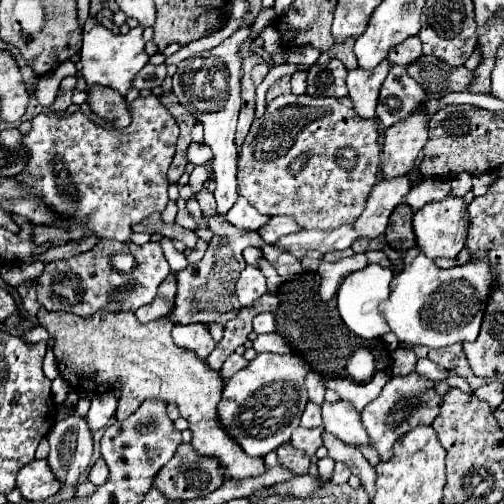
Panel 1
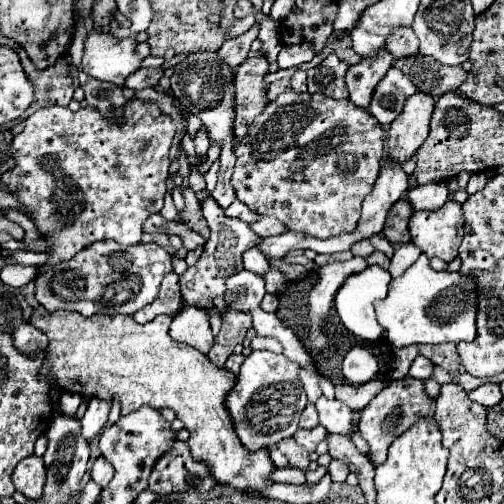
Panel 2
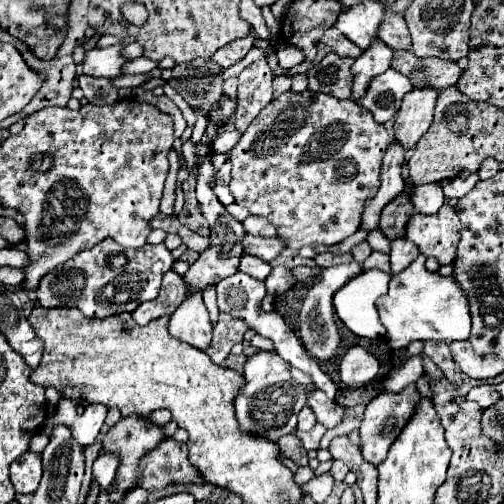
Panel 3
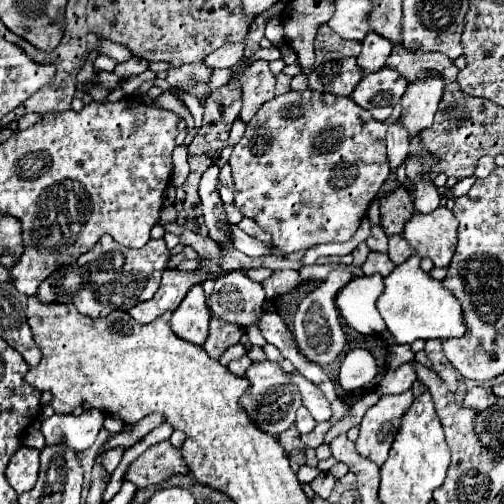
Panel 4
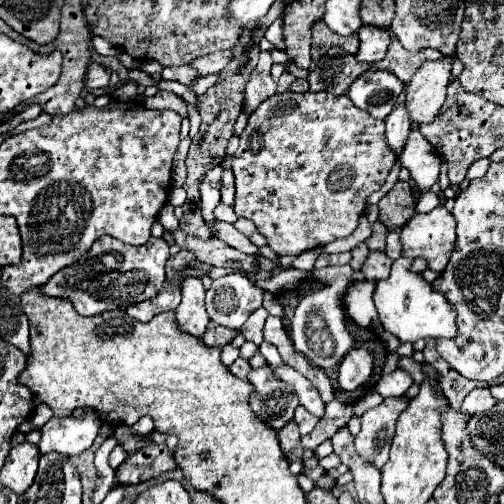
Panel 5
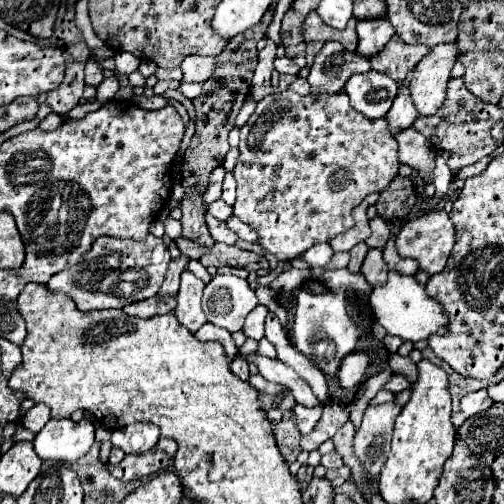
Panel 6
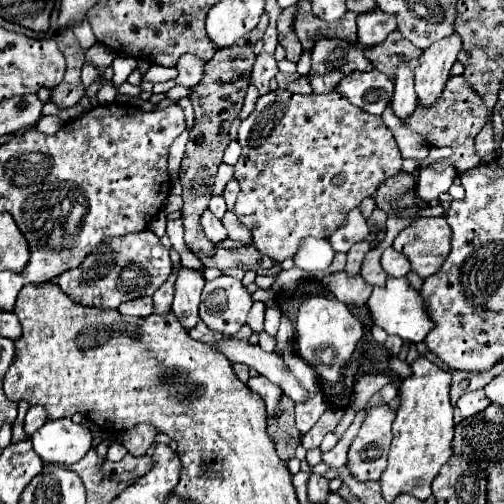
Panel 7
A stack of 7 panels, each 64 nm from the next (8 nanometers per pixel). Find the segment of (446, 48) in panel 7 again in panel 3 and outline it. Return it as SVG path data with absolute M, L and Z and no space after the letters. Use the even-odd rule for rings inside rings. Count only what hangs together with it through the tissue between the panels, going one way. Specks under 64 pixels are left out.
M414 88L404 96L402 108L394 120L394 142L402 144L406 150L418 144L432 124L436 98L438 92L432 88Z

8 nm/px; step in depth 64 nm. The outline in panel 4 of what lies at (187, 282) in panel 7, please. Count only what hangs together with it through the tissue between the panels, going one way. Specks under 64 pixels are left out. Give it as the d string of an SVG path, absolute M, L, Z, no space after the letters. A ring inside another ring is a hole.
M196 284L190 288L182 304L174 310L170 328L178 338L204 346L208 338L208 322L210 322L210 310L204 300L204 290L200 284Z

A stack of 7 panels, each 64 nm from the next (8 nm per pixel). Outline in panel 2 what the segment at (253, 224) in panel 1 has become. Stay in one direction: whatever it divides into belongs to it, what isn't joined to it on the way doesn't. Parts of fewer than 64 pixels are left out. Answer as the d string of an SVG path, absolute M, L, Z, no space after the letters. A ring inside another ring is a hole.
M234 200L234 202L228 206L226 216L228 216L228 218L238 218L238 220L242 220L242 222L246 222L246 224L254 224L254 222L260 220L260 214L252 212L252 210L250 210L244 202L240 202L240 200Z

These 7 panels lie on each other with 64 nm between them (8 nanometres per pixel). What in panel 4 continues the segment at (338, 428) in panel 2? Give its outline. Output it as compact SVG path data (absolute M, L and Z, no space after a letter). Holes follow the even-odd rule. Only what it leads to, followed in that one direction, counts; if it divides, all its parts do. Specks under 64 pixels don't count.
M294 374L292 382L298 386L298 390L302 394L302 402L310 410L310 414L314 416L316 422L326 422L332 418L332 408L318 386L314 386L310 380L306 380L300 374Z

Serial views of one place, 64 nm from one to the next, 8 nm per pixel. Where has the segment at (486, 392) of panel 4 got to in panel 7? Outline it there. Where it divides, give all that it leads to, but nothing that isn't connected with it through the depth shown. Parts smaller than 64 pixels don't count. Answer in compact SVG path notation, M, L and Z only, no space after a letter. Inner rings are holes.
M476 390L476 392L464 394L464 396L458 400L458 410L460 410L462 418L468 418L468 416L474 416L474 414L486 410L488 404L490 404L490 400L486 398L484 390Z

